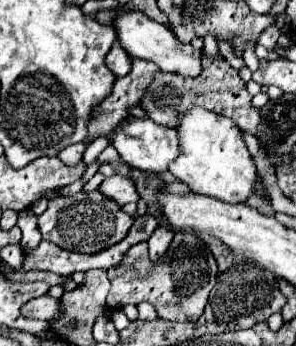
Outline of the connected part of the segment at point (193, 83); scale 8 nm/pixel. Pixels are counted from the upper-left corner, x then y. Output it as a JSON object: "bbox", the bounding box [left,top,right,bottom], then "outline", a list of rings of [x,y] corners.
{"bbox":[142,54,260,136],"outline":[[[202,54],[202,74],[198,78],[158,72],[152,86],[148,86],[148,92],[142,98],[142,108],[146,110],[148,118],[154,120],[156,124],[162,124],[168,128],[176,128],[178,114],[182,114],[184,110],[190,110],[194,106],[228,116],[246,134],[254,134],[254,136],[258,134],[260,112],[250,104],[250,94],[246,90],[246,84],[242,82],[240,74],[220,56]]]}

